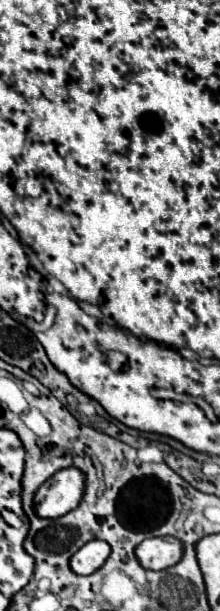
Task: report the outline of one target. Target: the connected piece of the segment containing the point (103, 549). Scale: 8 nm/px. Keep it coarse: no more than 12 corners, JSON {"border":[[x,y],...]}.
{"border":[[94,539],[72,555],[78,575],[92,575],[110,551],[106,541]]}

